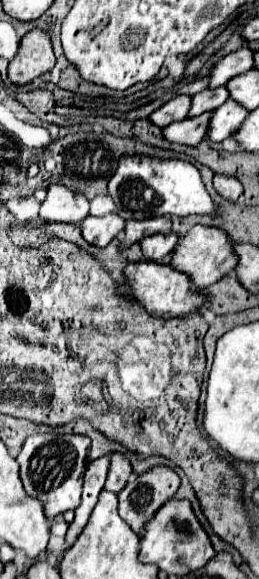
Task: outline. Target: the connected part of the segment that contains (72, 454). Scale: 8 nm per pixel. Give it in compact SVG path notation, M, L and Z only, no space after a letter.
M36 433L30 435L20 455L16 457L20 465L20 479L24 483L24 489L44 503L46 517L64 513L68 509L76 509L80 505L82 495L82 479L88 463L88 449L90 439L86 435L58 435L58 433Z

